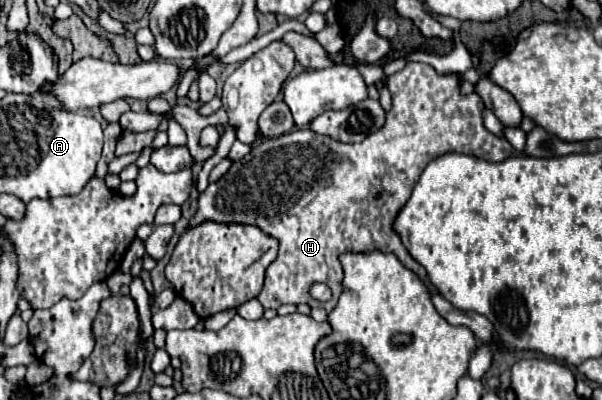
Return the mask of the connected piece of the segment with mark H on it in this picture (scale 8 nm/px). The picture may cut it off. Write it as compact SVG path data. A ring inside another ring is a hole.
M410 62L400 72L388 76L388 90L392 94L392 110L386 114L386 124L370 134L358 144L344 144L330 136L320 136L306 130L292 130L278 138L264 138L252 144L250 154L242 160L236 160L230 170L214 184L210 184L198 198L198 212L190 224L200 224L204 220L214 222L240 222L260 226L266 234L278 238L280 250L278 258L268 266L264 288L258 294L258 302L264 308L278 310L282 304L308 304L322 306L326 312L332 312L338 296L342 292L342 264L340 256L346 252L392 252L398 260L420 276L422 282L428 280L426 270L408 254L398 234L392 230L392 222L398 210L408 202L414 184L418 182L422 170L446 152L458 154L476 154L488 162L502 162L514 154L514 148L508 140L494 136L484 128L482 114L484 102L476 92L460 92L462 76L460 74L438 74L432 66ZM312 282L324 282L332 290L332 300L318 302L308 294Z

